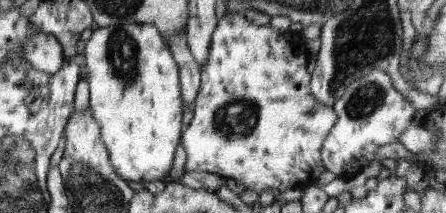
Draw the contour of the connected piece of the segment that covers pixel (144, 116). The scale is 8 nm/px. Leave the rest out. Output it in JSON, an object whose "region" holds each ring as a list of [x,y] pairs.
{"region":[[[120,23],[93,30],[87,38],[86,82],[89,87],[89,106],[100,124],[101,137],[108,149],[116,173],[140,187],[150,181],[167,181],[174,165],[176,147],[182,137],[182,90],[179,68],[159,29],[152,24]]]}

